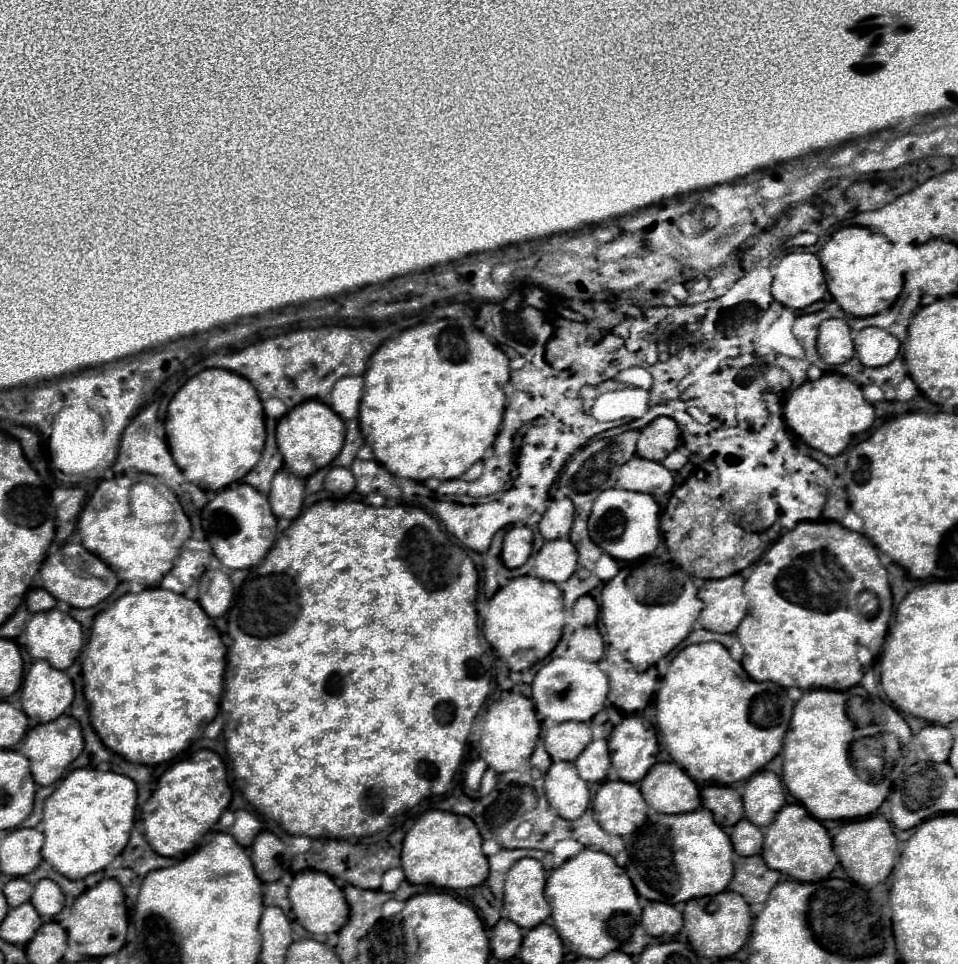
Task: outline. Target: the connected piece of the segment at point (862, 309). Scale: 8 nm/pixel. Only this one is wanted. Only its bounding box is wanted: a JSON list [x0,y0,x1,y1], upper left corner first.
[818,227,904,317]

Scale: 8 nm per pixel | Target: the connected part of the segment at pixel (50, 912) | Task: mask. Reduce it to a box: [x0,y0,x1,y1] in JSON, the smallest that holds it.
[30,879,64,917]

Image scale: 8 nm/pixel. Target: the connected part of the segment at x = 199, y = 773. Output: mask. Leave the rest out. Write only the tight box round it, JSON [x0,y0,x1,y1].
[144,749,230,857]

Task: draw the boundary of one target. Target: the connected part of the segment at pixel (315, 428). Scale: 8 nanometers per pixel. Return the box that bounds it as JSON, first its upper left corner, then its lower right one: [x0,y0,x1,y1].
[276,399,344,479]

